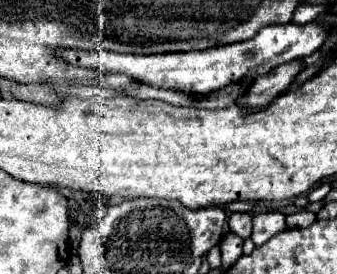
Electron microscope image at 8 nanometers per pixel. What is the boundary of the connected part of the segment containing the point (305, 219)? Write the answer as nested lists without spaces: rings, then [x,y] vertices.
[[[299,211],[299,213],[293,213],[293,215],[287,215],[285,217],[285,223],[287,227],[309,227],[315,223],[315,213],[311,211]]]

